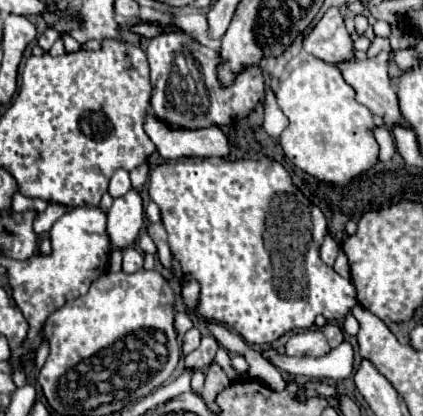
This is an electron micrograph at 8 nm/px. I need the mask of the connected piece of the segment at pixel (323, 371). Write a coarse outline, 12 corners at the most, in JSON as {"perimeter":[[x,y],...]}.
{"perimeter":[[344,341],[324,357],[288,357],[262,351],[292,375],[346,379],[354,371],[352,347]]}

